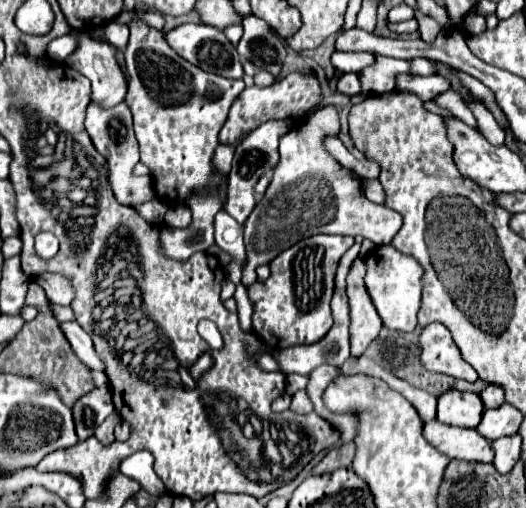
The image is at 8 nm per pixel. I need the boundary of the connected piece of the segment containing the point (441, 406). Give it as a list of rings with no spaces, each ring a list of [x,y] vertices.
[[[450,390],[438,398],[438,420],[452,426],[476,428],[482,420],[484,404],[474,392]]]

